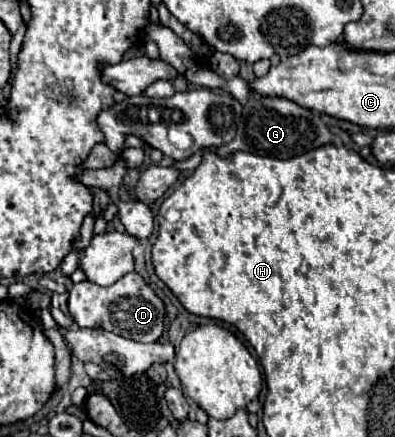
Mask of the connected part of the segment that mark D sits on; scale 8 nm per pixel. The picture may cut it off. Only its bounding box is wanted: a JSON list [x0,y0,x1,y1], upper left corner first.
[68,273,164,343]

